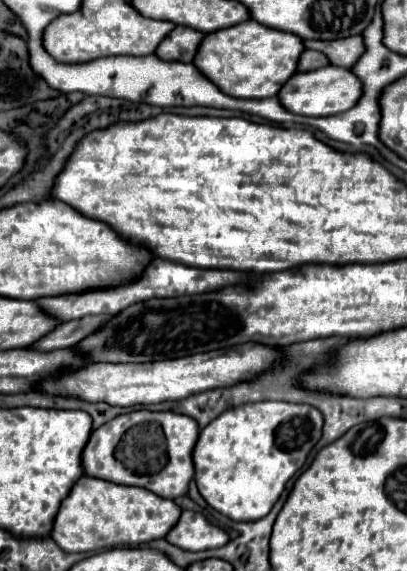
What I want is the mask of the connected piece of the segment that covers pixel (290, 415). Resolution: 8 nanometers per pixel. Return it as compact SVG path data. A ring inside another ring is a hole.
M257 401L223 411L223 415L201 429L193 449L195 483L201 497L215 511L227 515L233 521L257 521L265 517L283 493L285 483L303 467L309 451L319 441L321 423L323 417L315 407L285 401Z

